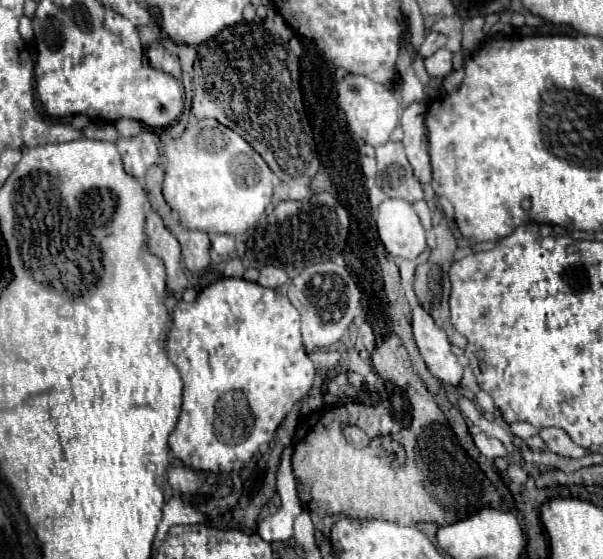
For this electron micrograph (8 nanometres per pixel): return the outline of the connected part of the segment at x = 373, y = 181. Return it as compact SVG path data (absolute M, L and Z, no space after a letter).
M376 171L374 178L370 178L370 180L368 180L366 176L364 176L364 178L371 218L375 227L378 228L377 234L378 237L380 236L379 238L382 240L384 248L386 248L392 256L396 256L396 258L408 258L408 260L418 258L418 256L426 250L426 232L424 232L424 228L422 228L420 218L416 216L414 208L412 208L408 202L404 202L404 200L388 196L388 194L380 188L380 184L378 184L378 171Z

